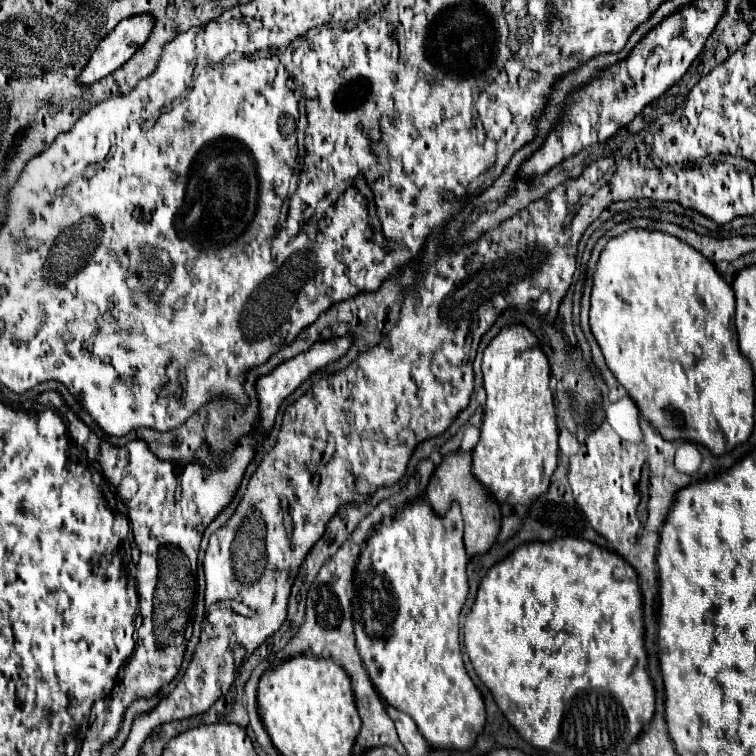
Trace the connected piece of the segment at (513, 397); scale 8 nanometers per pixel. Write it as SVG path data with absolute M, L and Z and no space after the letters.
M505 324L483 352L487 404L481 438L473 450L473 472L499 502L529 506L549 488L559 458L559 426L549 380L549 360L525 324Z

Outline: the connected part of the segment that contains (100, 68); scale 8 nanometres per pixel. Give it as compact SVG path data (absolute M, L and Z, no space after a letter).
M151 14L121 20L115 30L99 42L97 50L93 52L93 60L85 66L85 72L81 74L81 82L97 82L121 68L149 40L153 28L155 18Z

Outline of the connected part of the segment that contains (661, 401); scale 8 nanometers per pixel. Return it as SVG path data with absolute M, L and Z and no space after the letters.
M631 228L623 232L621 236L615 236L607 242L605 250L599 256L599 262L595 266L593 274L593 292L591 292L591 310L589 310L589 324L591 332L605 356L605 362L617 382L629 392L631 400L637 404L643 418L651 422L651 426L661 434L663 440L675 442L675 440L687 440L693 444L701 444L709 448L715 456L721 456L729 450L733 450L737 444L745 442L753 430L753 408L755 408L755 388L753 388L753 370L749 360L739 352L737 336L731 336L731 318L735 314L735 294L731 286L719 276L711 260L705 260L701 252L691 248L689 244L677 240L675 236L669 236L665 232L657 230L643 230L643 228Z

